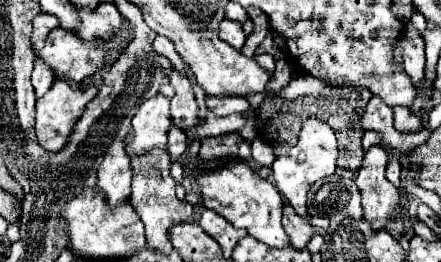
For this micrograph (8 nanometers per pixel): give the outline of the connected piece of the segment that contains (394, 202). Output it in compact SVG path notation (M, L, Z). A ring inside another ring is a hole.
M372 146L364 154L364 164L358 170L356 184L362 194L362 208L364 208L364 220L372 226L374 232L386 230L388 222L392 220L392 212L398 210L400 192L396 186L392 186L386 176L388 154L380 146Z

